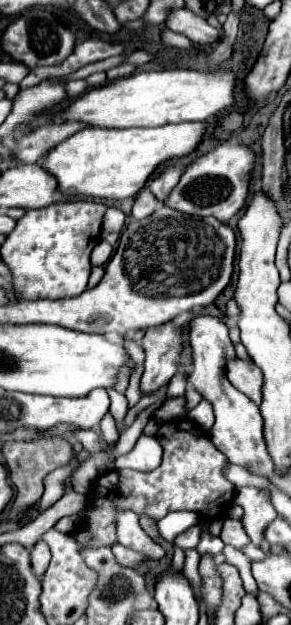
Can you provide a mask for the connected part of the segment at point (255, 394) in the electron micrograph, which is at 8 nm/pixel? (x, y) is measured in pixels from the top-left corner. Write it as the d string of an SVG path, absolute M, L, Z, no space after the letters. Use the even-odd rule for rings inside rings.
M232 360L228 362L228 380L240 390L244 392L252 402L260 404L262 402L262 372L258 370L258 366L254 362L246 362L246 360Z

